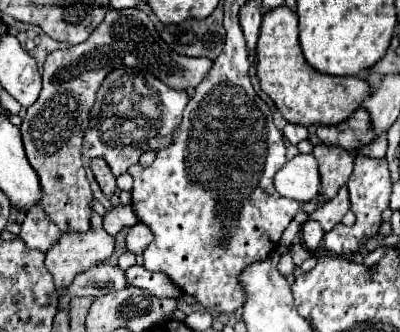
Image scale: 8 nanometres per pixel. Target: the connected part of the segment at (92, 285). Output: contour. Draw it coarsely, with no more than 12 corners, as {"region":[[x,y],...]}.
{"region":[[98,264],[78,274],[62,306],[74,296],[104,296],[128,286],[118,266]]}

